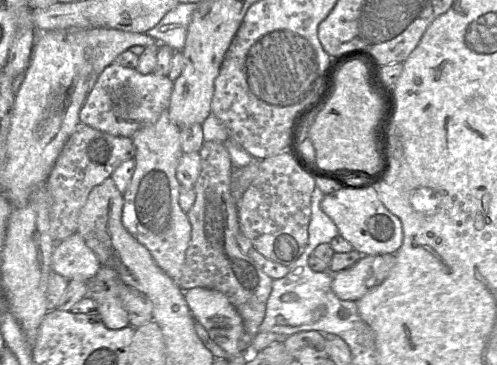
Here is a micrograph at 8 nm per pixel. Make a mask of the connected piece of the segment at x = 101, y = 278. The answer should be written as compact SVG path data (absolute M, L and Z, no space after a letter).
M100 266L96 274L87 281L86 297L95 302L98 315L111 330L130 326L120 298L120 287L123 284L117 272L106 266Z

